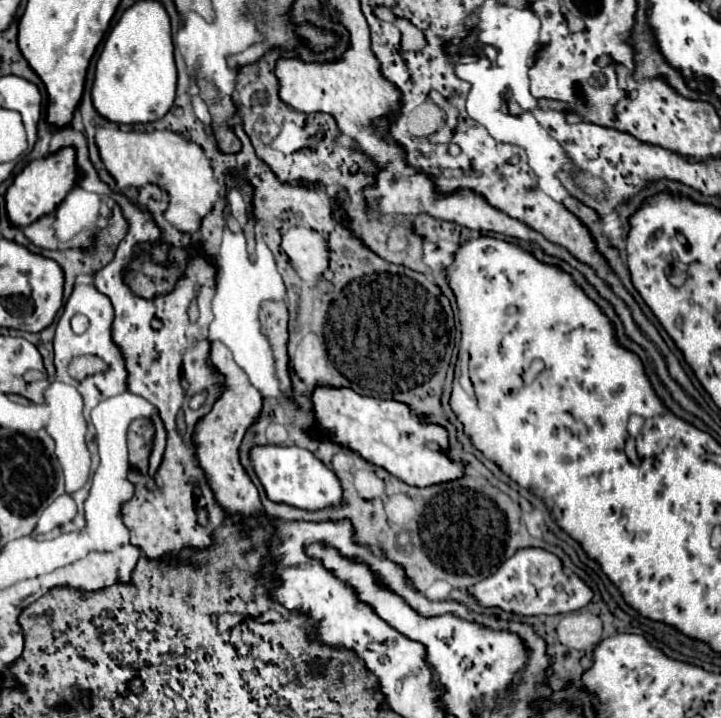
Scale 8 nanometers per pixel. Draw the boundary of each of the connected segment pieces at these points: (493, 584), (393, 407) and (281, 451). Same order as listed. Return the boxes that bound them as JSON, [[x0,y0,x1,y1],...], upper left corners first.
[[470,547,594,615],[312,387,466,487],[250,447,342,509]]

